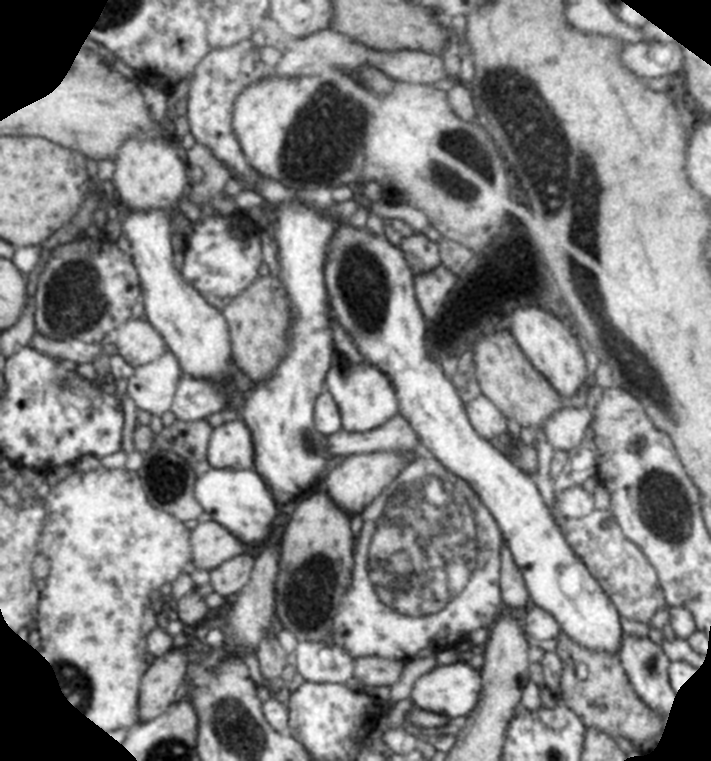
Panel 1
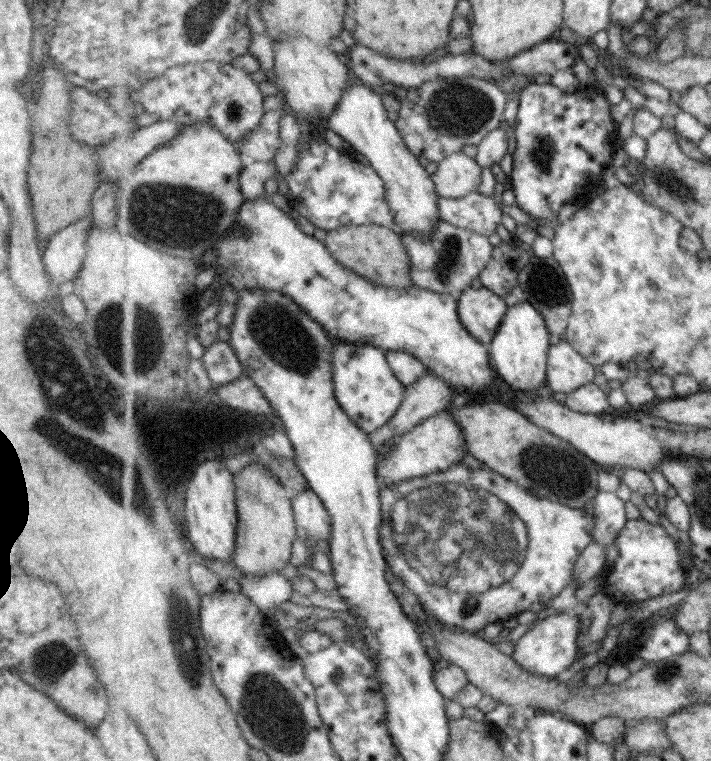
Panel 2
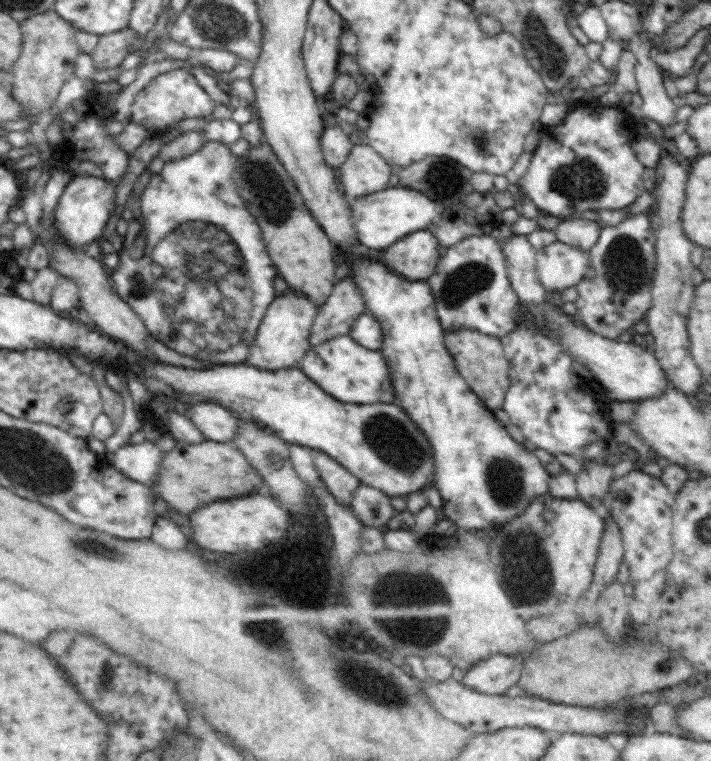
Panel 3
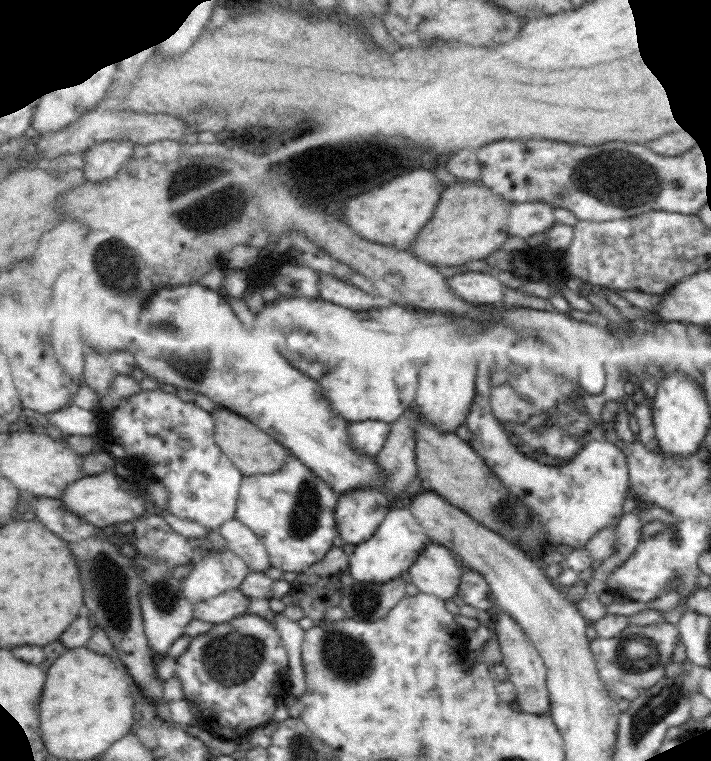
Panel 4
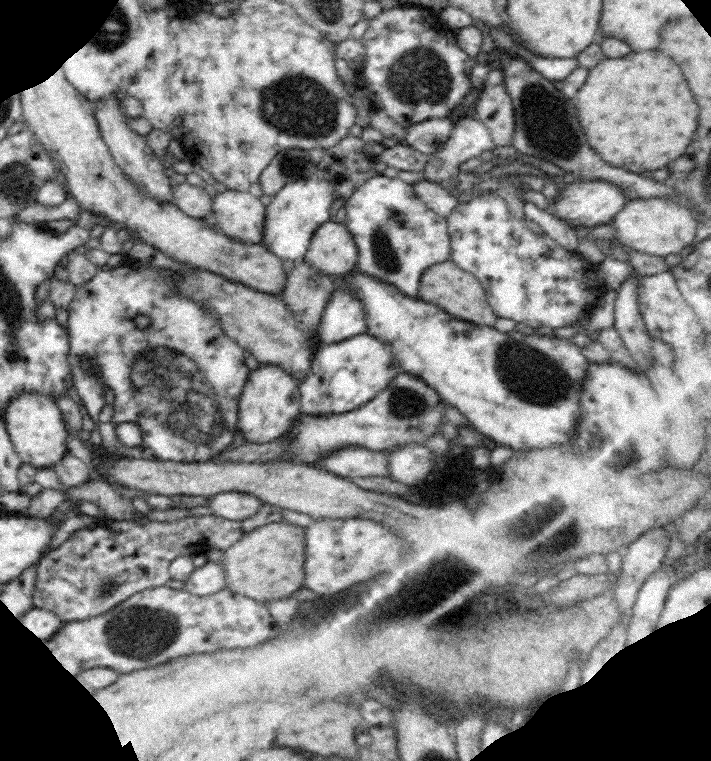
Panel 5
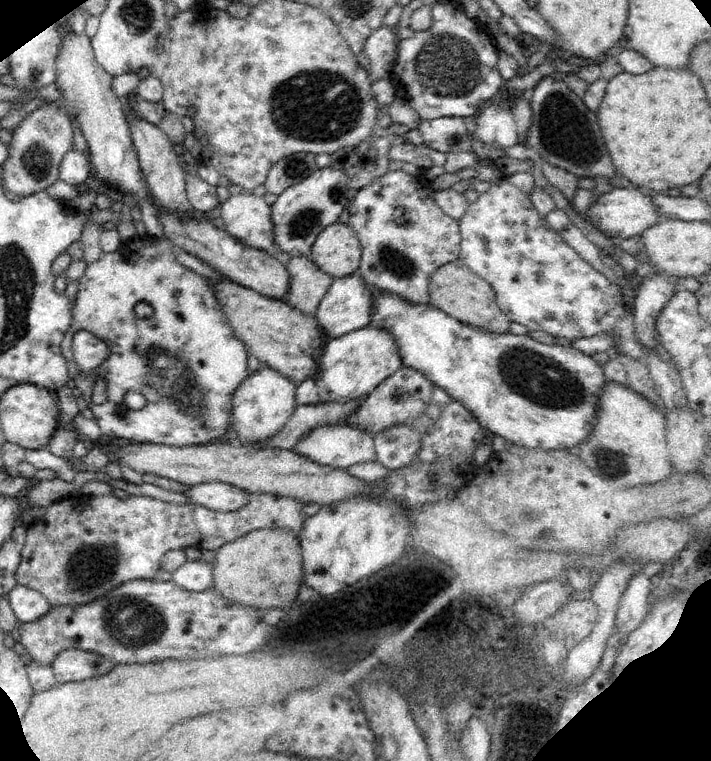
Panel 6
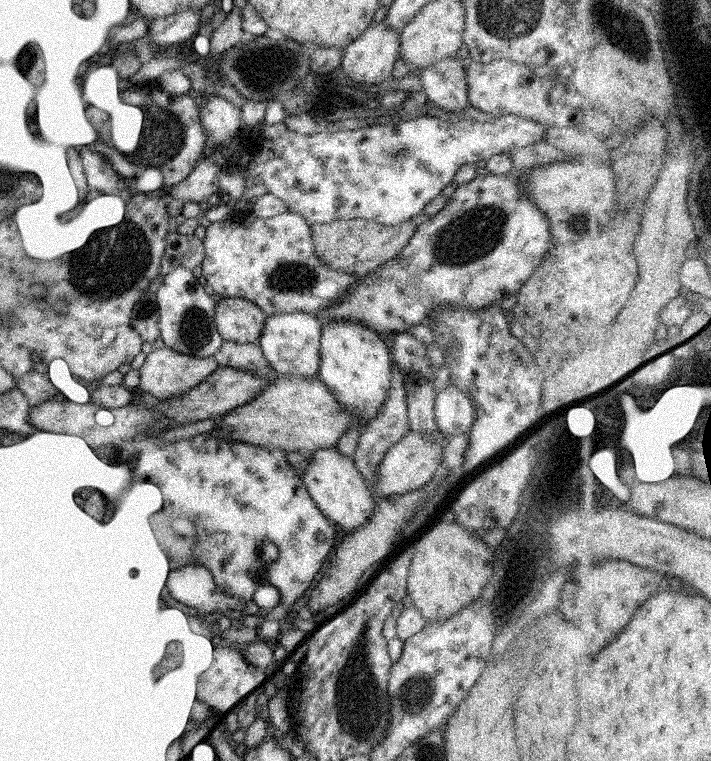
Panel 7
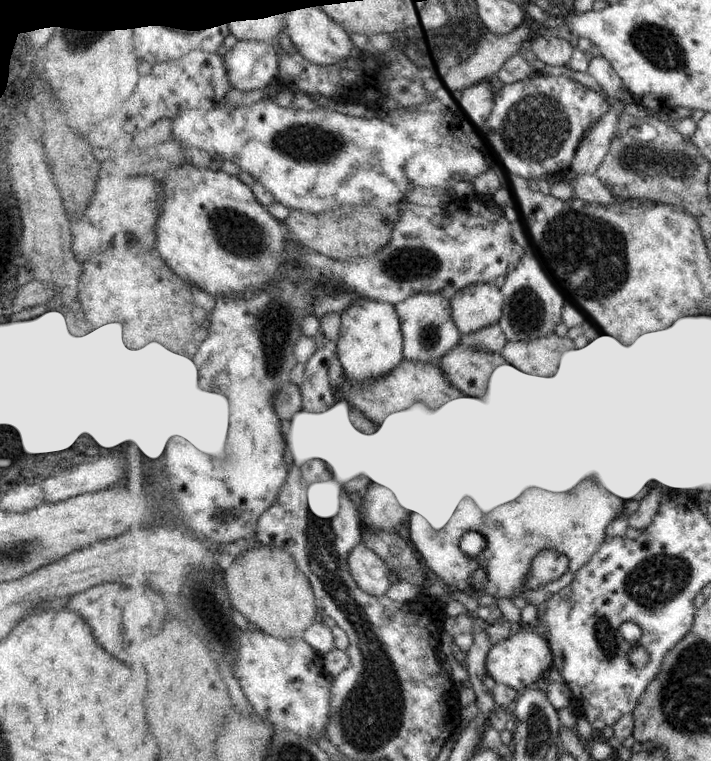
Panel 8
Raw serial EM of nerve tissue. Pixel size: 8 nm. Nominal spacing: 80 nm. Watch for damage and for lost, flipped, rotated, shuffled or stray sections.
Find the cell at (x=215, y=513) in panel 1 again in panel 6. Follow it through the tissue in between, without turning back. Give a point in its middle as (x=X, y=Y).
(x=313, y=204)

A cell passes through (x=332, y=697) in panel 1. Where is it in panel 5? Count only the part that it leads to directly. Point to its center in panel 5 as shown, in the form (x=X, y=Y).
(x=6, y=351)

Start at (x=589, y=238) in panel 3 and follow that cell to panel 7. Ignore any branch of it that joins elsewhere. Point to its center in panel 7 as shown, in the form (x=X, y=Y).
(x=204, y=180)

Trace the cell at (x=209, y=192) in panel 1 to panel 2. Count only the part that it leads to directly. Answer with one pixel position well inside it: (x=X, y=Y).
(x=263, y=143)

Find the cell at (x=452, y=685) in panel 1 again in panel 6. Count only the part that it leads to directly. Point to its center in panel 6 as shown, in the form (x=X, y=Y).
(x=28, y=414)

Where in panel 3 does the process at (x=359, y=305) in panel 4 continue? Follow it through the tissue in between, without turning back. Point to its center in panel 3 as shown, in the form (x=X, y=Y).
(x=341, y=483)

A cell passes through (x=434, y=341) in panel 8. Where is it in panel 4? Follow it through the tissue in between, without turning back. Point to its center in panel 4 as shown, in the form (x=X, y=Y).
(x=368, y=437)

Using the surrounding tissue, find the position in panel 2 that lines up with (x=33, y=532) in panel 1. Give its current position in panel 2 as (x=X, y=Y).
(x=658, y=210)

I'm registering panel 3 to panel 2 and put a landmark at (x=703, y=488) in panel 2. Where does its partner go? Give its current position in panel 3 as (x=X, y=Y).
(x=241, y=36)

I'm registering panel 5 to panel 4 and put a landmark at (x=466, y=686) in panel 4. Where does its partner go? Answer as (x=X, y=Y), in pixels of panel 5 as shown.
(x=176, y=108)

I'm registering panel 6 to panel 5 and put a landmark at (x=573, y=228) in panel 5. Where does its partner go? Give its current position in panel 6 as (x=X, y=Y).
(x=590, y=243)

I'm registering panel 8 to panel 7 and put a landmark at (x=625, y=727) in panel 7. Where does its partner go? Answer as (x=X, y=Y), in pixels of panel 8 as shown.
(x=98, y=746)

